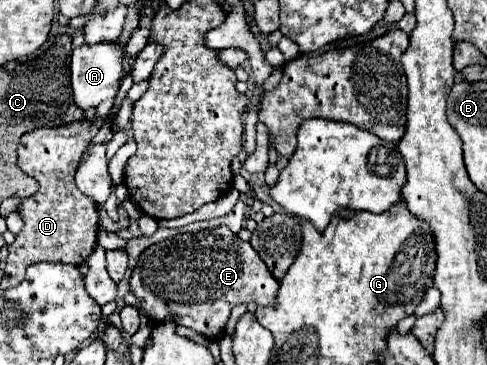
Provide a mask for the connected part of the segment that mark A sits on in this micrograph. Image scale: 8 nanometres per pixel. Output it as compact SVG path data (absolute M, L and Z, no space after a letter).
M98 42L98 44L82 44L72 52L72 88L78 108L88 110L96 108L104 98L114 98L120 88L120 80L124 74L124 50L126 42Z

